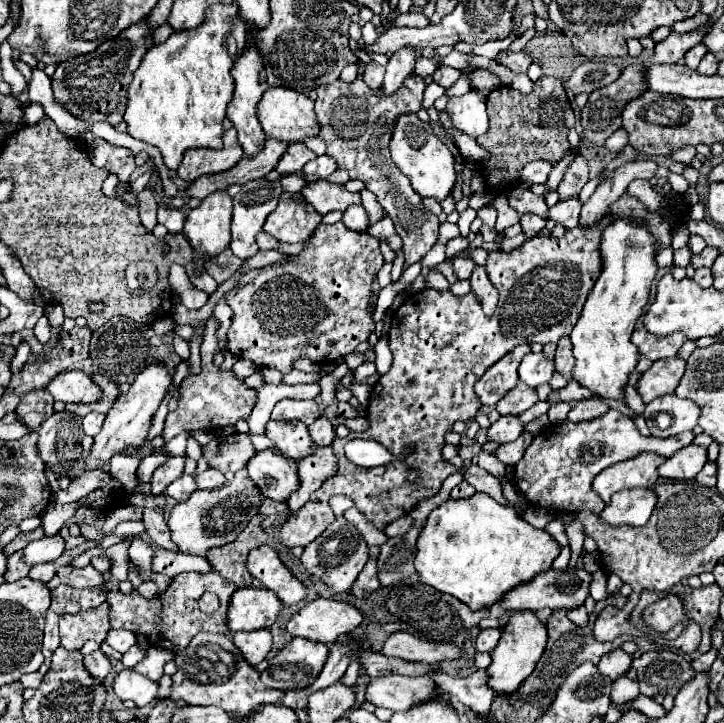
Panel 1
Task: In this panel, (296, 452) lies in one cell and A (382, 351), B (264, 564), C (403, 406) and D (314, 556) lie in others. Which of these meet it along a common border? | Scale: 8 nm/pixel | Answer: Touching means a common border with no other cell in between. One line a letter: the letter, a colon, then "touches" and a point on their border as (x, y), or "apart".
A: apart
B: apart
C: apart
D: apart

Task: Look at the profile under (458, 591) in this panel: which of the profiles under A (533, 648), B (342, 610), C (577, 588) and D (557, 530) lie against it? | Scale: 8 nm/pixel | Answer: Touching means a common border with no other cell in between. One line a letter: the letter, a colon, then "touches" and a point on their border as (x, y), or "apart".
A: apart
B: apart
C: touches (522, 582)
D: touches (552, 537)

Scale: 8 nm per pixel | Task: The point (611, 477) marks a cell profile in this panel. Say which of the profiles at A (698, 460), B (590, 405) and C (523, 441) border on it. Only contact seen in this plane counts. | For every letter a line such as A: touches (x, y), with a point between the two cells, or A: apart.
A: touches (658, 466)
B: apart
C: apart

